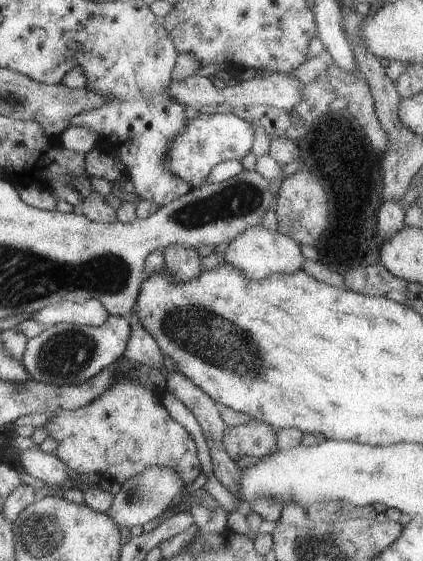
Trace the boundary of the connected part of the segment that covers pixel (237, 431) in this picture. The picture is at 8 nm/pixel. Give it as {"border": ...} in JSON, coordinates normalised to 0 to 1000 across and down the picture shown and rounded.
{"border":[[[596,745],[565,759],[534,759],[527,797],[551,822],[579,811],[624,815],[655,800],[655,770],[662,765]]]}

